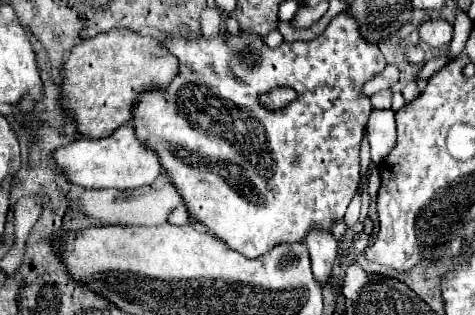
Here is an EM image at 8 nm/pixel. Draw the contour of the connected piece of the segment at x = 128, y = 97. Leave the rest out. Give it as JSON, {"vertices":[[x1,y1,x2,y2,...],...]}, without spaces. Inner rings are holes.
{"vertices":[[114,29,74,45,62,65,62,111,74,119,82,137,102,139,132,117,132,105,144,89,160,87,172,81,178,71,174,55,152,37,142,37,130,29]]}

